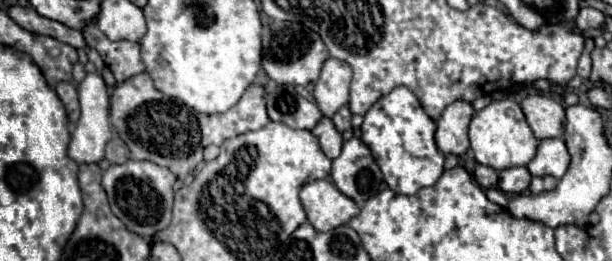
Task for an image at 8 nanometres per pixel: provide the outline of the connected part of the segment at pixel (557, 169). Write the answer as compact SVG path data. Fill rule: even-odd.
M561 138L541 140L537 156L527 164L531 176L553 176L561 178L569 166L569 152Z

